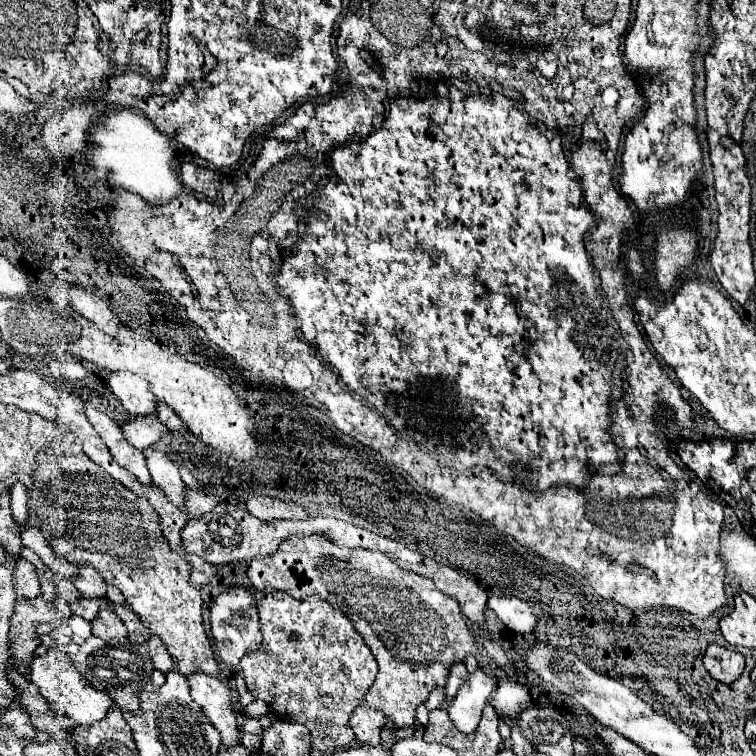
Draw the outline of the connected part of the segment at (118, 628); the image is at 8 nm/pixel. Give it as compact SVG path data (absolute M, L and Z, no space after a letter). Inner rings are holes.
M103 607L99 615L91 621L91 627L93 627L93 635L103 641L111 641L115 637L127 637L125 625L117 619L111 607Z

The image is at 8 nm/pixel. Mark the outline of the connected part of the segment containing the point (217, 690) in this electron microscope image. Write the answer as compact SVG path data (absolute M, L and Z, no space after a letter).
M191 673L187 677L191 687L191 697L199 703L215 725L215 729L223 737L221 749L233 749L239 745L239 729L235 725L235 713L231 703L229 687L217 677L209 677L207 673Z

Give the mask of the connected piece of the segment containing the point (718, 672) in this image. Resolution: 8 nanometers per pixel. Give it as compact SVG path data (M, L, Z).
M709 645L707 653L703 657L703 665L715 681L731 685L743 673L745 659L743 659L741 653L737 653L733 649L719 647L719 645Z

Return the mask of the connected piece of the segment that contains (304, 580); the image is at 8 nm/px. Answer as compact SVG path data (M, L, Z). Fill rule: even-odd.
M297 535L297 537L289 537L289 541L283 541L277 553L265 559L253 559L249 563L247 577L251 581L251 589L263 595L273 591L283 591L297 599L317 595L329 601L331 605L337 605L337 609L341 609L341 613L345 613L349 621L353 621L353 625L363 635L365 643L369 645L373 657L379 663L377 679L371 685L369 693L365 695L365 703L381 711L387 717L387 723L391 723L395 729L415 727L417 705L425 703L431 689L445 685L453 659L455 657L463 659L465 655L469 653L475 655L479 651L477 641L469 633L465 623L467 619L461 613L457 601L441 593L433 585L433 581L397 567L389 557L385 557L379 551L337 547L323 535Z

